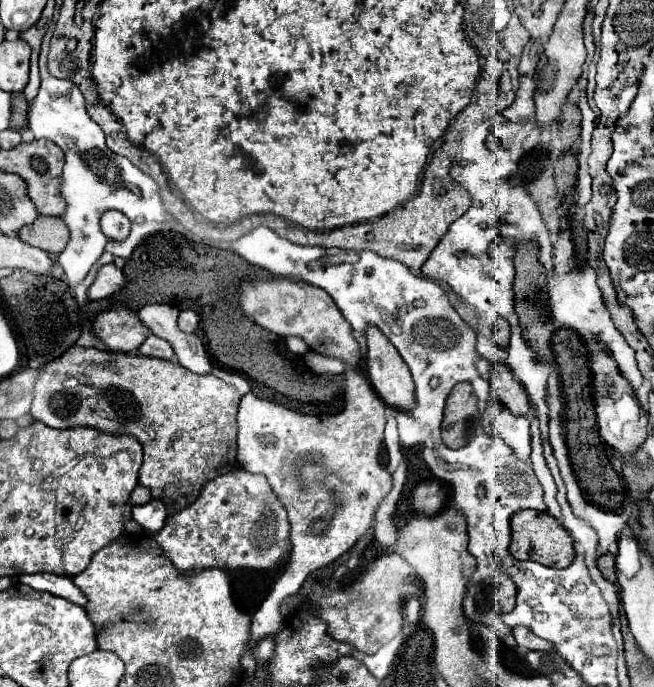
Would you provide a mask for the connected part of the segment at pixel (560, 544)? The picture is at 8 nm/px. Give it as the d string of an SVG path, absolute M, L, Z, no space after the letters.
M524 509L512 517L512 545L510 553L518 561L536 561L546 567L568 567L574 561L574 545L570 533L546 511Z

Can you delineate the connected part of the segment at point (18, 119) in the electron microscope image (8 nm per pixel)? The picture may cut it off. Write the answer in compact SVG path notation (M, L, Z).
M14 93L12 95L12 129L20 129L22 123L26 121L26 113L28 113L28 103L24 93Z

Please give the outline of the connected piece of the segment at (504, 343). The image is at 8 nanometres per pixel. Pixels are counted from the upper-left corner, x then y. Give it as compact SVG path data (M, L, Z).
M498 317L492 325L492 339L500 349L508 347L508 339L510 339L510 327L508 321L504 317Z

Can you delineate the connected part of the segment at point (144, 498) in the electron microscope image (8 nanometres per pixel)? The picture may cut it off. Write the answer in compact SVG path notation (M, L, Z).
M138 485L138 487L132 491L132 497L130 497L130 501L132 501L134 505L144 505L144 503L148 503L150 499L152 499L150 489L146 489L146 487L142 487L142 485Z

